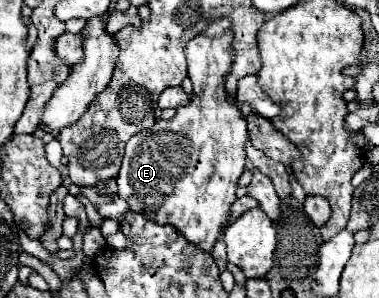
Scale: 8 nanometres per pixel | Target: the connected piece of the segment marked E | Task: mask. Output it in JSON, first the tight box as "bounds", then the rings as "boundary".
{"bounds":[117,20,247,252],"boundary":[[[215,20],[205,30],[203,36],[195,36],[187,42],[185,54],[189,64],[189,78],[193,82],[195,98],[187,108],[179,108],[171,120],[157,120],[151,128],[135,134],[125,148],[123,166],[117,176],[119,196],[129,202],[131,210],[145,216],[157,224],[171,224],[189,242],[201,246],[201,250],[211,252],[217,242],[221,228],[227,224],[229,208],[237,200],[237,180],[243,174],[245,164],[245,140],[247,122],[241,118],[239,108],[235,108],[225,96],[225,74],[231,70],[231,38],[229,20]]]}

